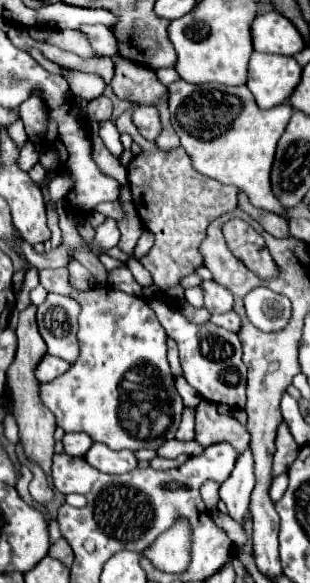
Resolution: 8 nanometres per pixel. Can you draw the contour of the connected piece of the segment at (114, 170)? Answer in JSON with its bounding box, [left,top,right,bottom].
[92,135,126,185]

